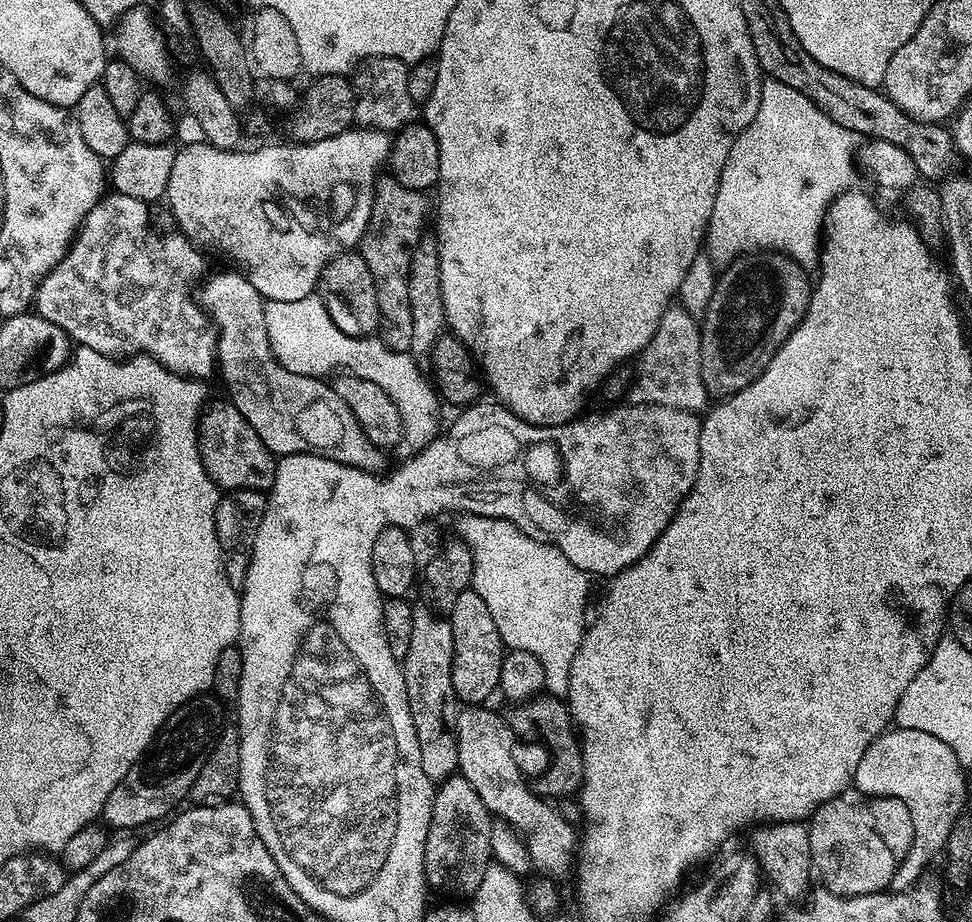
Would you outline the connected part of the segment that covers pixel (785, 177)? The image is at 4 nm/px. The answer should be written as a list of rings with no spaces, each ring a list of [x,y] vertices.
[[[765,79],[760,86],[758,114],[738,134],[730,146],[726,166],[722,166],[722,178],[714,198],[714,210],[706,233],[706,255],[716,266],[727,266],[738,256],[767,250],[784,252],[806,270],[820,263],[824,214],[841,192],[849,191],[856,180],[856,168],[852,156],[858,152],[856,133],[838,126],[806,94],[798,94],[782,82]]]

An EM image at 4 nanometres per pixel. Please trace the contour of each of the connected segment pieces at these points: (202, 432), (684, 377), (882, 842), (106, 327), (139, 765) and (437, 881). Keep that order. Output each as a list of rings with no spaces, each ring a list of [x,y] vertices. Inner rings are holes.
[[[214,400],[205,403],[196,427],[198,450],[202,466],[206,466],[206,474],[210,474],[216,487],[221,490],[245,488],[267,493],[276,477],[277,457],[263,444],[254,427],[250,426],[231,400]]]
[[[670,306],[664,311],[658,322],[658,330],[654,330],[654,338],[650,338],[647,346],[640,351],[635,364],[636,381],[632,384],[631,403],[670,406],[697,414],[703,413],[709,407],[710,397],[702,382],[702,370],[700,369],[700,324],[697,317],[690,315],[685,308]]]
[[[849,790],[839,792],[832,800],[819,804],[807,821],[808,841],[812,855],[811,867],[820,875],[825,889],[836,896],[861,896],[887,889],[892,875],[900,861],[906,856],[912,844],[910,812],[898,798],[886,796],[865,796]]]
[[[115,190],[101,196],[94,210],[86,214],[62,262],[36,288],[34,311],[46,322],[54,322],[81,348],[117,358],[152,356],[179,376],[208,378],[217,367],[217,329],[193,296],[194,285],[206,272],[205,253],[179,230],[155,236],[148,225],[148,208],[149,201],[130,198]]]
[[[215,695],[196,696],[174,710],[170,718],[166,718],[156,739],[152,741],[151,751],[134,762],[126,778],[122,778],[122,782],[118,782],[114,790],[110,790],[110,798],[106,798],[102,813],[103,823],[109,829],[140,828],[151,820],[163,821],[177,811],[176,803],[189,795],[202,764],[206,762],[226,723],[222,705],[224,704]]]
[[[455,772],[441,781],[433,793],[430,830],[424,855],[425,883],[446,894],[475,895],[492,862],[490,830],[493,819],[470,782]]]

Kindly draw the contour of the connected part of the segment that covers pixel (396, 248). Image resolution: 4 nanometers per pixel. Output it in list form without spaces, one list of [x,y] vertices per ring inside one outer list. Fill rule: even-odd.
[[[391,178],[381,179],[376,185],[372,198],[372,213],[368,219],[368,225],[364,228],[364,237],[360,239],[358,251],[366,266],[370,266],[370,274],[374,278],[374,290],[378,298],[378,310],[380,311],[380,326],[378,329],[379,339],[383,340],[390,350],[406,352],[410,349],[410,294],[408,293],[408,271],[412,251],[416,248],[420,237],[425,235],[424,219],[430,216],[430,200],[423,192],[415,192],[402,182]]]

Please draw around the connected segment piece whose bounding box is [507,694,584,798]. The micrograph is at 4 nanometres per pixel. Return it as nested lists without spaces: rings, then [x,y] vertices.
[[[539,694],[530,700],[520,702],[520,716],[516,716],[516,720],[507,721],[508,727],[516,733],[517,737],[524,738],[527,732],[537,732],[541,742],[548,747],[548,752],[552,755],[552,768],[546,769],[544,777],[540,780],[539,795],[544,798],[575,797],[584,782],[584,758],[567,703],[558,696]]]

